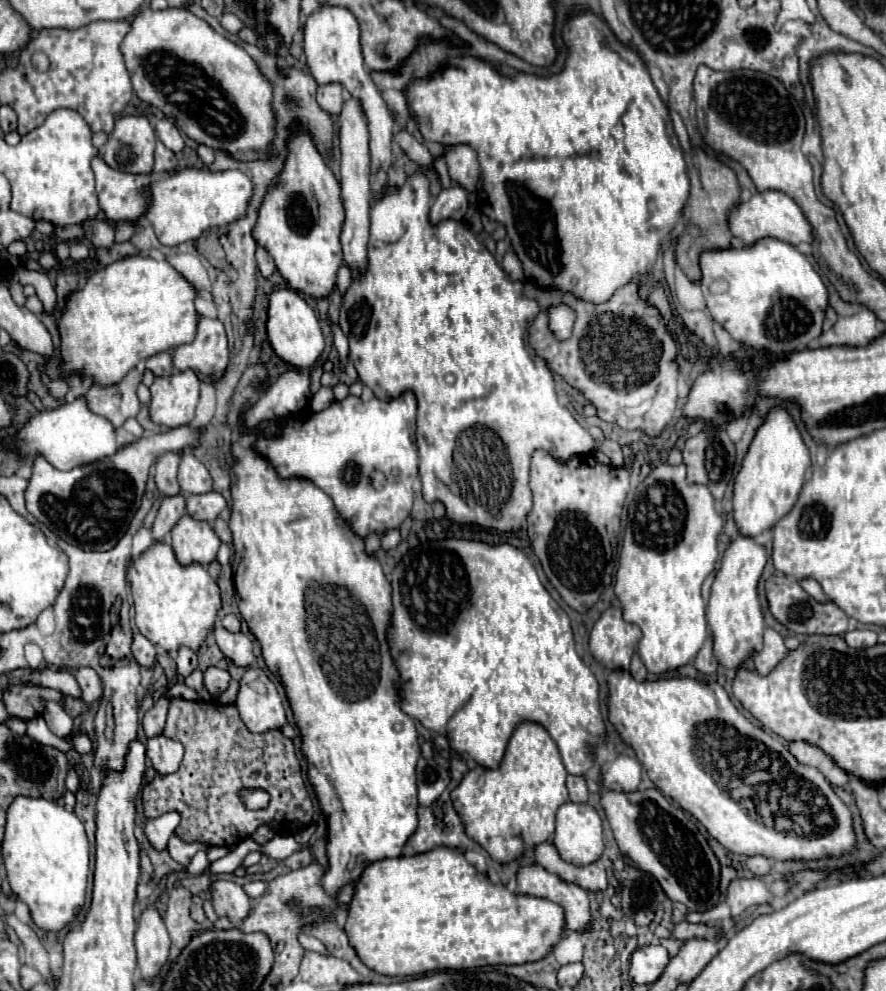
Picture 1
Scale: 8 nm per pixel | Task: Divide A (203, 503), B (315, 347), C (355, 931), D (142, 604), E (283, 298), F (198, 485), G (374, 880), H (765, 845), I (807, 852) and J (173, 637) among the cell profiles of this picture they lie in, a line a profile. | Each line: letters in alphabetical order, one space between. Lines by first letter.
A
B E
C G
D J
F
H I

